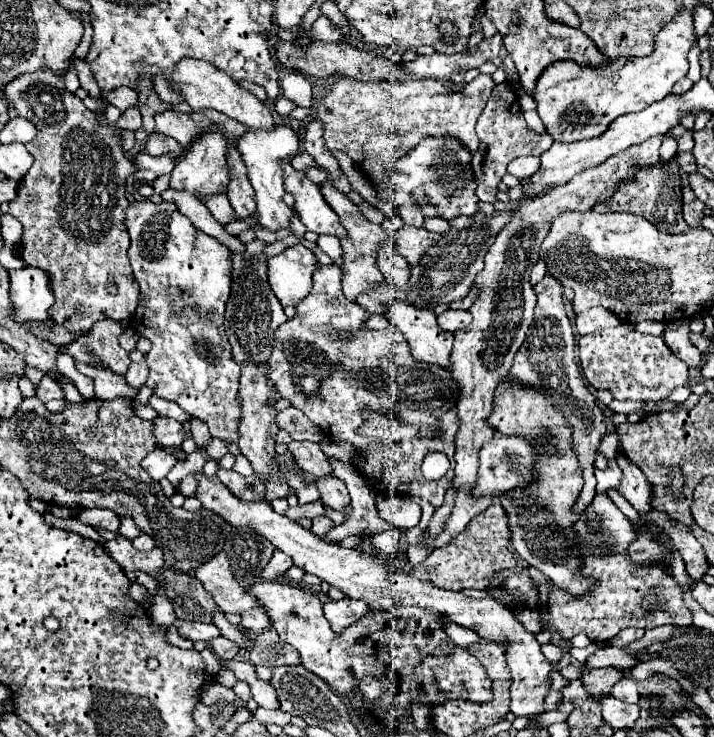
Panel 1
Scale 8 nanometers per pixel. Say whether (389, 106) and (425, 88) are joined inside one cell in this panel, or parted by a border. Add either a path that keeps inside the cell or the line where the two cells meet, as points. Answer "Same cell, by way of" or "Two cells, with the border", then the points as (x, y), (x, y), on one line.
Same cell, by way of (419, 100)

